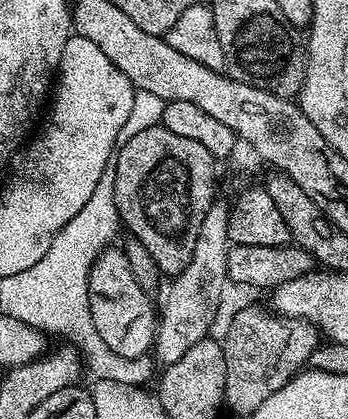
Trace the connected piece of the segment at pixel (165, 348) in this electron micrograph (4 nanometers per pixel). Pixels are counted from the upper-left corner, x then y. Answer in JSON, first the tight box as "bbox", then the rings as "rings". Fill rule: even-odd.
{"bbox":[153,199,231,367],"rings":[[[221,199],[211,203],[210,209],[205,213],[205,218],[201,223],[201,231],[197,235],[197,242],[194,246],[193,257],[190,258],[189,265],[186,266],[181,274],[174,276],[170,282],[171,287],[167,291],[165,301],[159,311],[158,327],[153,346],[153,357],[156,364],[166,367],[169,364],[176,364],[199,341],[205,339],[209,334],[226,287],[229,287],[228,280],[228,249],[231,246],[228,237],[228,213],[230,206]]]}

